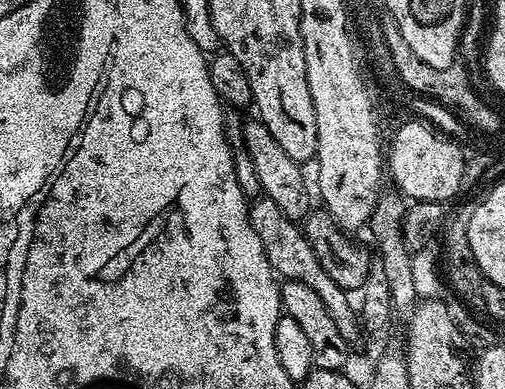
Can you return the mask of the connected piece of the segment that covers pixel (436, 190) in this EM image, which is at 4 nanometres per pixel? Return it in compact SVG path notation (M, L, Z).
M419 125L404 126L404 132L390 138L392 145L386 148L386 172L392 175L395 187L401 196L409 201L432 200L449 202L459 194L460 188L465 187L463 180L463 162L460 155L459 143L451 146L444 144L441 136L428 132L428 128L421 129Z

